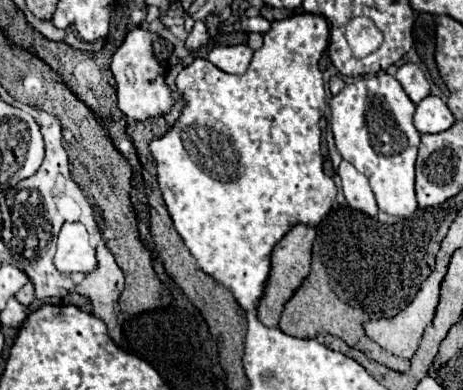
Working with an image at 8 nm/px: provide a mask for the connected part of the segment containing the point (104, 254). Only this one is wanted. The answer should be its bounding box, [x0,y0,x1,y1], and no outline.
[76,241,124,343]

